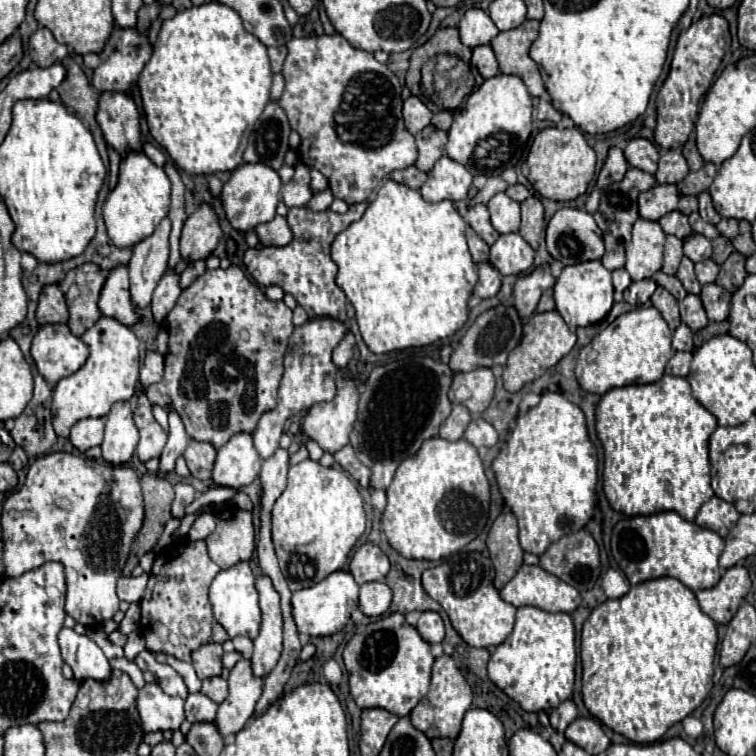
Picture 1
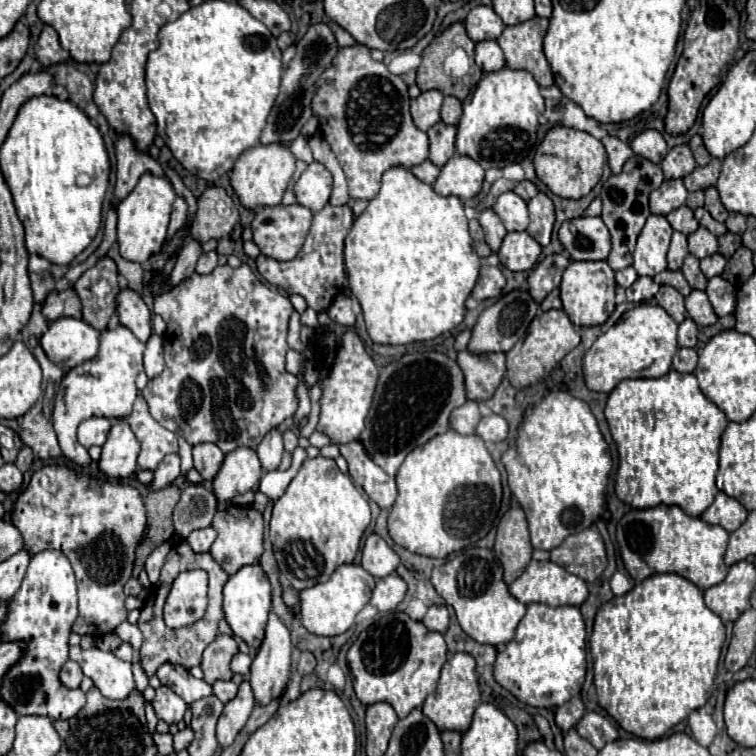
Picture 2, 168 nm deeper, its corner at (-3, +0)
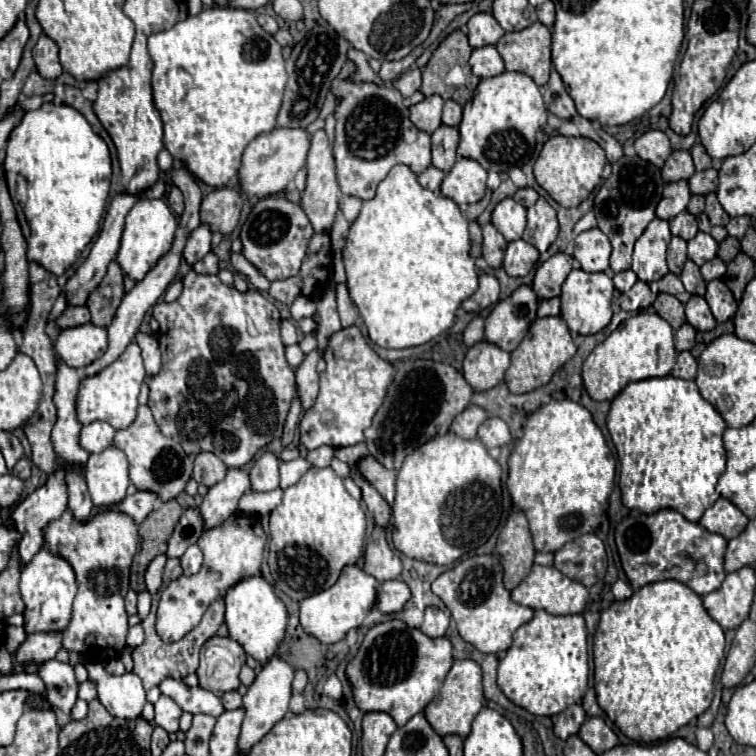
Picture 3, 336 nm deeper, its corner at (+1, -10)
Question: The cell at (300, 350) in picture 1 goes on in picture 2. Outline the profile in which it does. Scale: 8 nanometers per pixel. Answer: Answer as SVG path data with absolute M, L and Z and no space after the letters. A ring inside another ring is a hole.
M273 429L263 437L263 441L257 447L257 455L263 471L275 471L279 467L283 455L283 439L277 429Z

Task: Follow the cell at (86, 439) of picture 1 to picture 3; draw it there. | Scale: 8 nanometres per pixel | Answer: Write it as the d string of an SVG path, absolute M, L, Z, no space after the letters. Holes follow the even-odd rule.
M89 423L79 433L79 445L89 453L101 453L105 447L113 443L115 429L109 423Z

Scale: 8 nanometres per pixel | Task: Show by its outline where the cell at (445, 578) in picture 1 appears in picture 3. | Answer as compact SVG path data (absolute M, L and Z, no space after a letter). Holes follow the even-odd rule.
M473 555L471 559L463 559L453 569L441 573L433 581L431 589L445 603L445 607L451 611L451 617L457 623L459 635L467 643L471 643L475 649L479 649L481 653L503 653L503 651L507 651L511 647L513 633L533 617L533 609L517 605L515 601L511 601L509 591L503 587L503 569L501 569L501 563L499 563L499 559L495 555Z

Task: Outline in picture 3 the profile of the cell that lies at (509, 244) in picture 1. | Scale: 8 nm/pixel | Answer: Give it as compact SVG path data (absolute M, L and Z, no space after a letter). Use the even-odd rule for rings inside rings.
M523 239L511 241L505 249L505 257L503 257L503 269L507 271L509 277L525 277L537 263L539 259L539 251L525 243Z

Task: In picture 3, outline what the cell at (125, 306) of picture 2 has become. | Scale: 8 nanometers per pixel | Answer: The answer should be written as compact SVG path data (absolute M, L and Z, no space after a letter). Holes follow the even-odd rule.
M135 333L135 343L141 347L141 357L143 357L143 365L147 371L147 379L151 379L153 375L159 373L161 367L161 353L159 353L159 345L157 339L149 333Z

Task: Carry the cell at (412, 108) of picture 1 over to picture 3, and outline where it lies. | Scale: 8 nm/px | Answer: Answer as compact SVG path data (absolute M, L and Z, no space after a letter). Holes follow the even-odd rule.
M431 95L409 109L411 111L409 119L417 129L431 135L441 125L441 109L443 109L443 99L439 95Z

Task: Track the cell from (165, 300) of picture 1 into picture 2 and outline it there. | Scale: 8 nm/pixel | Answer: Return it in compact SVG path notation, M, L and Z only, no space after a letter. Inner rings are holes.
M189 237L183 245L183 249L177 255L177 263L171 271L171 285L179 285L183 279L191 277L195 273L195 263L201 255L201 243Z

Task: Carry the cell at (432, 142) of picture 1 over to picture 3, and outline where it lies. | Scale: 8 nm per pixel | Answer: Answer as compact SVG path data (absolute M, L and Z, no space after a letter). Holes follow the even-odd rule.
M441 125L431 135L431 153L433 153L433 167L447 173L453 163L457 161L457 143L459 143L459 131L457 127Z

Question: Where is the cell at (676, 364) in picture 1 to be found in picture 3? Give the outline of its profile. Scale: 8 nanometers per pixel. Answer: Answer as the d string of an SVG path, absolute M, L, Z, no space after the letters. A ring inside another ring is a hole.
M689 351L679 353L671 375L673 377L679 377L679 379L693 379L695 373L697 373L697 361L693 359L693 355Z

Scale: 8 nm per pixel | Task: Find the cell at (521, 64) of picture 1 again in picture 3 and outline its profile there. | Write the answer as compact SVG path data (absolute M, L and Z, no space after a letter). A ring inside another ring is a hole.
M543 23L515 33L505 33L497 51L505 61L507 71L529 75L539 87L547 85L551 71L551 31Z

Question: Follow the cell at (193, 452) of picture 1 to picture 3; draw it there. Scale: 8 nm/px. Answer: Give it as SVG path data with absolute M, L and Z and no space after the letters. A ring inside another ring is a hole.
M199 453L195 457L195 467L193 467L193 479L197 483L203 483L207 487L213 487L219 483L227 473L227 465L213 453Z

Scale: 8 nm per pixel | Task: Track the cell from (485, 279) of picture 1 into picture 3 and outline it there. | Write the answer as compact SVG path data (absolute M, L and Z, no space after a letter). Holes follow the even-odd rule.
M481 275L479 277L479 289L461 303L465 311L477 313L481 309L487 309L499 301L499 281L493 275Z

